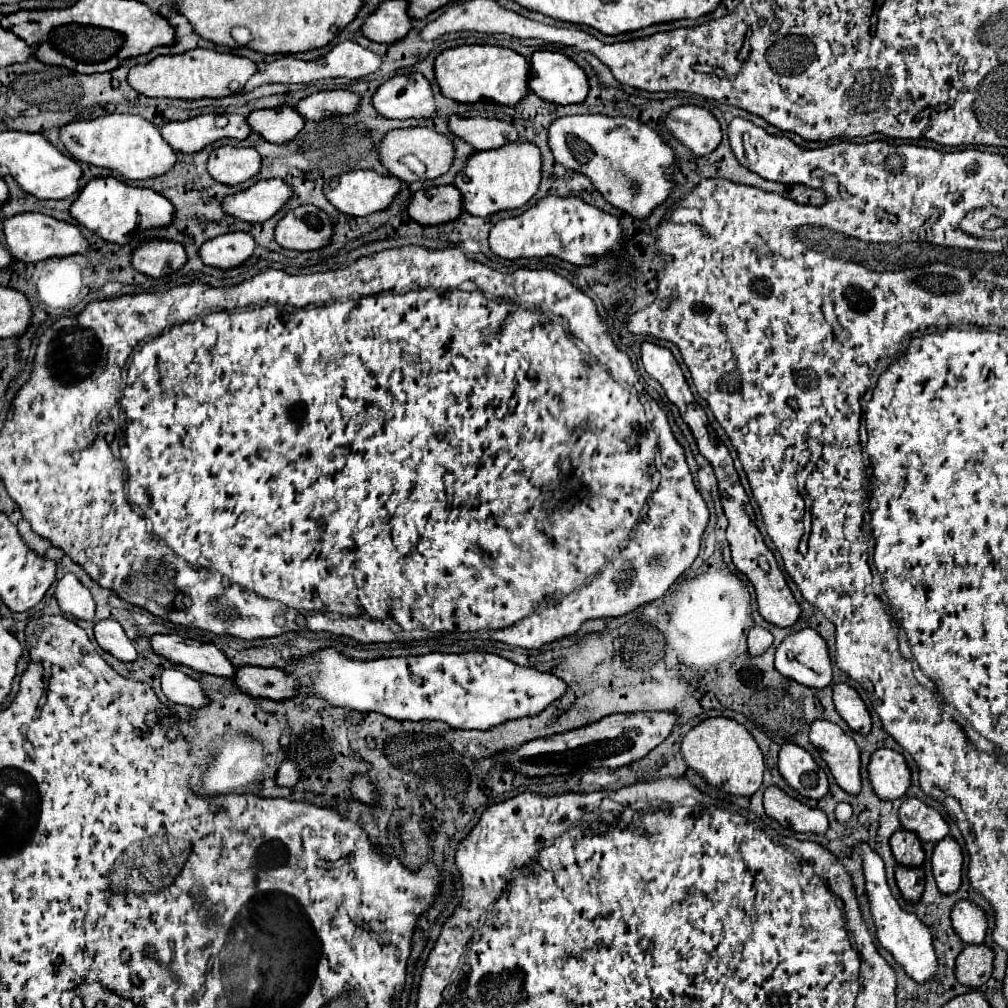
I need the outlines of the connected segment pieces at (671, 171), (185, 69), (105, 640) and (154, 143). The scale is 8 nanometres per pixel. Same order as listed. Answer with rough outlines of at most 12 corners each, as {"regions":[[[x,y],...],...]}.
{"regions":[[[560,117],[548,145],[644,219],[680,179],[670,145],[626,117]],[[192,49],[134,65],[128,85],[146,97],[240,93],[254,61]],[[120,623],[94,625],[94,637],[104,651],[120,661],[134,661],[136,649]],[[102,115],[58,129],[82,163],[148,179],[176,163],[158,127]]]}

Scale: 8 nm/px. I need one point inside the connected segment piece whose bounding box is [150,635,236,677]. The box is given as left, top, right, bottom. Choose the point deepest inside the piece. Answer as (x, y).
(204, 657)

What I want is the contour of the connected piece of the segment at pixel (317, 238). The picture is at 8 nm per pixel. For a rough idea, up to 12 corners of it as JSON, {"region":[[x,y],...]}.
{"region":[[314,205],[286,211],[274,239],[284,249],[328,243],[330,217]]}

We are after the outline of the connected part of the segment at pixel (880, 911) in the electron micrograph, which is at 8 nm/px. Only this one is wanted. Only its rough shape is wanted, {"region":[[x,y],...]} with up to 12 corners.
{"region":[[866,843],[866,897],[878,943],[918,983],[936,973],[930,929],[892,897]]}

